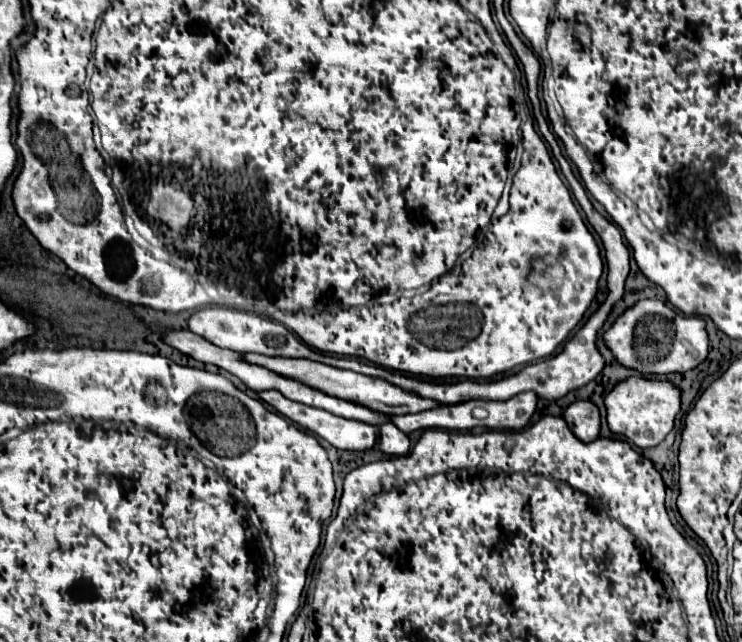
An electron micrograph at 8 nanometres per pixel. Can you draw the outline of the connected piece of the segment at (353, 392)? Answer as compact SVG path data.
M244 354L248 364L258 364L262 368L270 368L270 372L278 372L280 376L290 376L292 380L302 380L302 384L316 388L320 392L326 392L328 396L338 396L342 400L350 400L354 404L366 404L366 408L374 408L376 412L386 412L386 414L416 414L422 412L426 408L434 408L438 406L432 400L424 400L416 394L404 392L402 388L380 380L380 378L370 378L370 376L362 376L350 370L340 370L340 368L332 368L320 362L312 362L312 360L294 360L294 358L270 358L270 356L262 356L262 354Z

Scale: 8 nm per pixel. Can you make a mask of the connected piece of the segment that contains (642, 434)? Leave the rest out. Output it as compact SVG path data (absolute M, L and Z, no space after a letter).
M632 376L614 386L606 396L606 420L612 434L620 434L634 442L638 448L658 446L674 426L674 418L680 410L680 390L670 382L646 380L642 376Z

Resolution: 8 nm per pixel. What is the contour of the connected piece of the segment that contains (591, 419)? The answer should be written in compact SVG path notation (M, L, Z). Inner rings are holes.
M578 400L572 402L562 418L566 420L568 428L572 430L574 436L578 436L578 440L582 442L592 442L598 438L600 432L600 412L592 402L586 400Z

